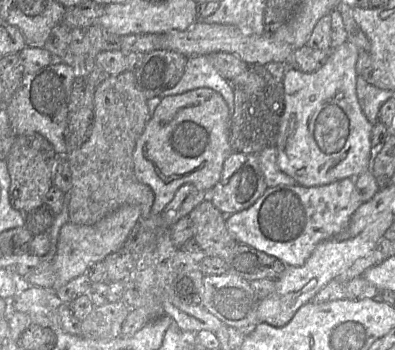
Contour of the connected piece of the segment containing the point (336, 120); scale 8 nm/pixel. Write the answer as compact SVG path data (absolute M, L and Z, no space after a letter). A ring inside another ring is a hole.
M346 41L332 47L318 70L305 73L288 67L285 72L282 79L285 111L275 144L277 164L300 186L315 187L346 178L355 179L371 169L373 124L364 115L357 99L357 59L358 48Z

